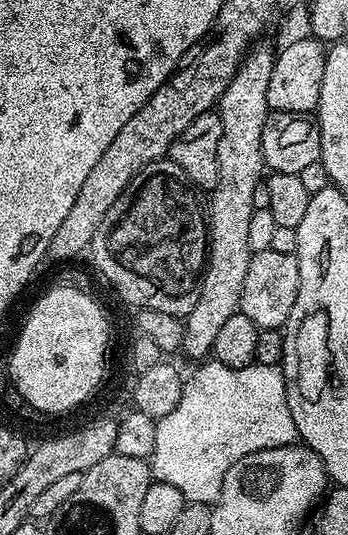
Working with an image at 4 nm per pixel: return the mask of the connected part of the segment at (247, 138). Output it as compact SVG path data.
M252 47L243 57L243 64L233 82L229 82L225 94L221 94L217 105L221 118L221 146L217 146L219 181L210 193L211 200L209 196L207 266L203 269L197 306L193 306L185 318L181 349L182 355L187 355L194 362L212 355L221 326L225 326L226 320L239 311L235 296L241 296L241 286L245 286L245 273L249 270L253 255L249 246L249 218L256 210L253 206L253 190L257 190L265 172L261 130L265 130L265 118L269 114L269 78L273 75L276 58L274 51L259 47Z

